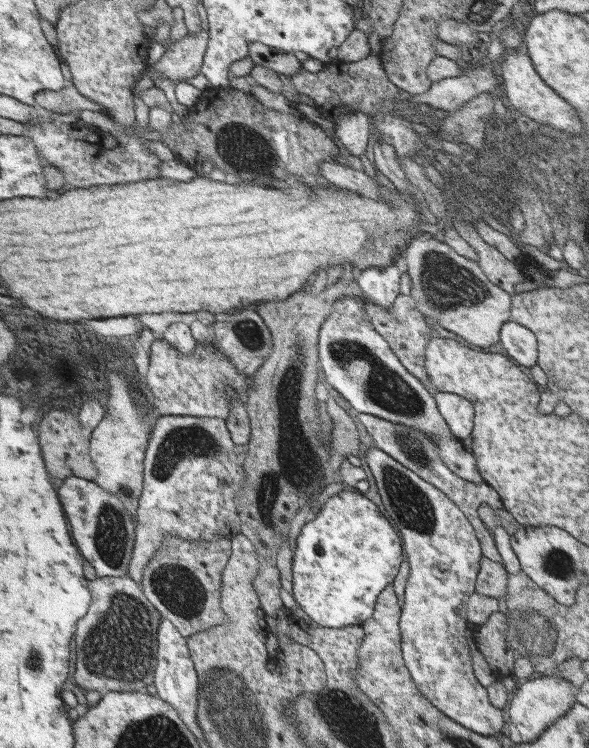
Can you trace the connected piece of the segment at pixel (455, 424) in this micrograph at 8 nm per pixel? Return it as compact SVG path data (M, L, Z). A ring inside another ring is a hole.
M437 392L432 395L439 408L440 415L448 425L450 434L457 440L465 439L472 434L472 418L475 416L473 404L460 395Z

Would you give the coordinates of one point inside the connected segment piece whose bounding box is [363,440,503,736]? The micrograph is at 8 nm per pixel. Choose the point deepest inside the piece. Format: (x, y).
(440, 546)

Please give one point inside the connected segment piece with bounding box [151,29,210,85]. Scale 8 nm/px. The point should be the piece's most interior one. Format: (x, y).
(184, 59)

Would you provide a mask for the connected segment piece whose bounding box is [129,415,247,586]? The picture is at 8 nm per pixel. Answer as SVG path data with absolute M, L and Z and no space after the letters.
M163 415L153 418L151 423L149 449L145 457L144 491L140 498L137 538L129 575L143 586L145 568L159 552L168 536L178 536L185 540L214 540L217 536L234 536L231 526L227 524L227 516L223 516L225 482L235 484L235 492L241 490L246 480L245 460L235 452L235 442L229 434L224 418Z

